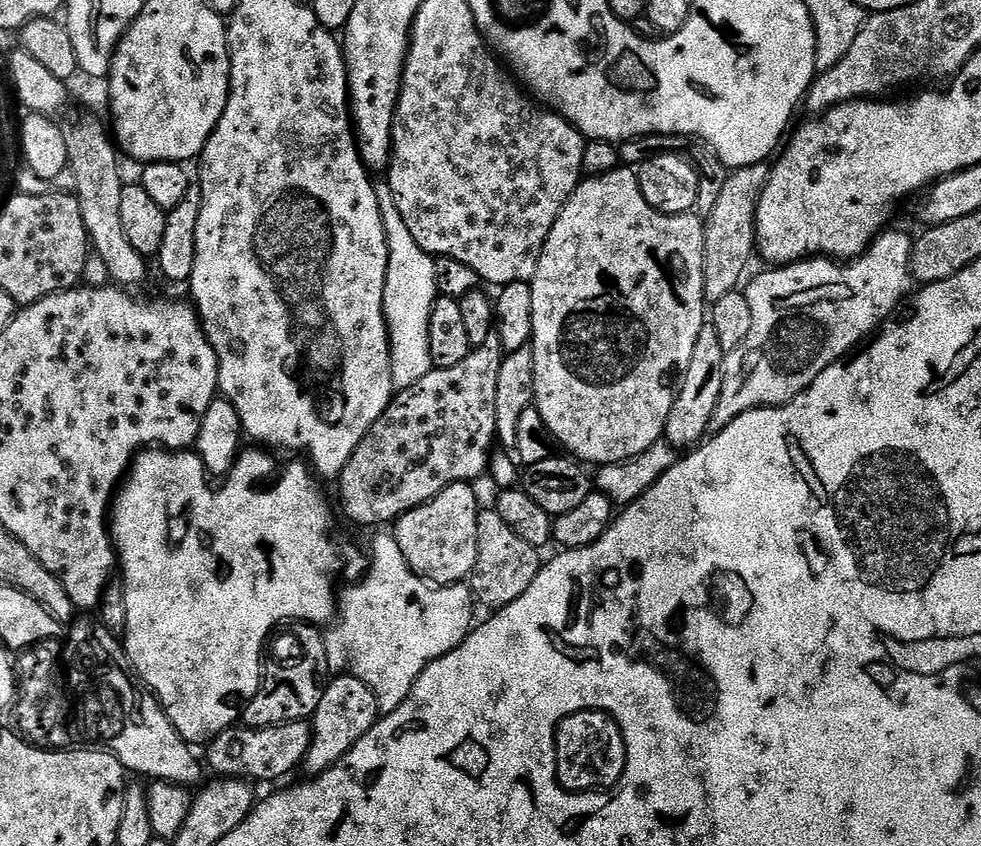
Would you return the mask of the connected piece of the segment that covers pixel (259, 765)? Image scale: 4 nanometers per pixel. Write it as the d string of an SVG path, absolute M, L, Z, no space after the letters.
M295 720L293 724L280 724L276 728L233 726L207 745L208 764L220 778L243 778L249 782L276 780L303 765L304 755L310 750L311 741L312 729L303 720Z

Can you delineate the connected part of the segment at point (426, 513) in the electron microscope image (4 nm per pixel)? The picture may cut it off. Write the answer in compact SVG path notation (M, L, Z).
M471 483L452 484L437 494L433 500L428 500L422 506L410 510L405 516L395 521L394 535L402 550L404 560L416 575L424 577L433 585L458 584L467 581L476 571L476 559L478 558L476 539L478 538L478 518L482 505L476 501L476 492L472 488L475 487Z

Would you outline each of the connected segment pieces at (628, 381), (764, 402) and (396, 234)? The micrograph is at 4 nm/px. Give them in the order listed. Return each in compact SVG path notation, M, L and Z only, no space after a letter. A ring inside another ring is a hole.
M627 166L607 172L605 176L581 179L580 185L558 214L544 243L538 270L530 281L534 294L534 330L531 350L534 354L534 406L542 414L552 431L557 445L585 465L622 464L641 456L650 446L661 443L664 427L670 418L672 403L676 401L672 375L690 366L694 346L706 328L706 301L704 298L704 220L699 215L667 216L652 209L639 189L637 173Z
M881 231L869 244L868 251L854 260L797 260L795 264L769 267L769 272L747 281L749 284L748 288L746 284L746 295L754 314L754 322L750 325L750 334L746 334L746 342L725 355L722 394L718 394L718 406L714 406L714 414L710 418L713 433L721 432L726 426L730 426L730 422L734 422L734 418L746 414L751 408L779 408L782 404L789 404L794 397L808 389L810 382L814 382L814 378L818 378L818 374L822 374L826 366L830 366L835 360L845 359L861 341L871 337L901 307L900 299L907 294L908 287L913 287L914 284L913 237L904 232L888 231Z
M378 178L373 184L388 243L384 320L388 324L388 349L392 352L392 386L399 390L414 386L414 382L426 378L426 374L434 370L430 350L430 314L438 295L434 276L436 261L429 252L422 250L422 246L418 246L418 242L414 242L414 234L410 234L406 222L402 222L402 214L398 214L394 206L394 194L388 180Z

